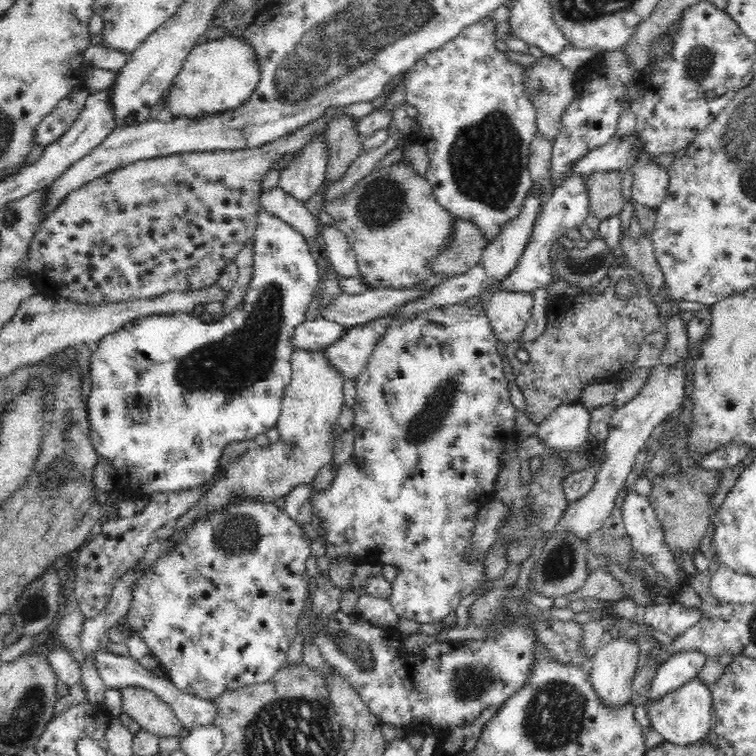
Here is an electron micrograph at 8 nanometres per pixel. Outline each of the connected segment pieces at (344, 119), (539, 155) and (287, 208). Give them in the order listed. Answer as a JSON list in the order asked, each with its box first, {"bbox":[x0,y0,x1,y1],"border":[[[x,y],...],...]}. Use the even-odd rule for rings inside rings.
[{"bbox":[324,114,363,186],"border":[[[336,114],[324,132],[328,151],[327,173],[324,186],[340,180],[350,164],[361,153],[363,142],[356,130],[358,119],[346,114]]]},{"bbox":[528,132,554,199],"border":[[[536,132],[536,138],[530,144],[528,168],[533,182],[533,192],[543,194],[549,199],[554,192],[552,181],[552,142],[542,133]]]},{"bbox":[260,185,319,240],"border":[[[279,185],[262,190],[260,208],[272,215],[278,215],[284,222],[300,231],[308,240],[318,238],[319,219],[301,201],[286,194]]]}]

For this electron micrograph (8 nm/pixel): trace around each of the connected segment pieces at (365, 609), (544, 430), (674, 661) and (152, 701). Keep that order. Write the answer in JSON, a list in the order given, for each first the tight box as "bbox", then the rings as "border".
[{"bbox":[356,594,398,630],"border":[[[360,594],[356,612],[370,621],[374,626],[396,630],[398,620],[397,612],[393,609],[389,599],[368,594]]]},{"bbox":[535,401,590,450],"border":[[[579,401],[564,404],[538,425],[535,435],[545,444],[545,448],[582,450],[588,438],[590,419],[590,412]]]},{"bbox":[643,650,707,708],"border":[[[690,650],[672,654],[664,660],[657,668],[643,708],[648,708],[648,704],[664,698],[664,694],[670,694],[672,690],[684,686],[688,680],[698,678],[697,672],[704,666],[707,658],[697,650]]]},{"bbox":[122,686,182,736],"border":[[[126,686],[122,691],[122,712],[140,723],[145,731],[154,736],[178,736],[182,722],[176,718],[172,707],[150,690]]]}]

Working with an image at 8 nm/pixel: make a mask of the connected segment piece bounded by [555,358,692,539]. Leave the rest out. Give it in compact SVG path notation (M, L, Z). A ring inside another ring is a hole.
M686 358L684 362L676 362L672 366L664 366L662 363L654 366L640 392L613 415L608 426L609 435L605 439L605 459L598 469L594 486L586 496L574 500L569 504L569 508L564 510L564 516L558 520L556 535L574 533L578 539L588 539L606 522L615 507L614 500L618 492L624 488L624 482L634 466L638 452L643 446L650 444L652 430L670 418L673 412L681 410L685 370L690 367L691 361L690 358Z

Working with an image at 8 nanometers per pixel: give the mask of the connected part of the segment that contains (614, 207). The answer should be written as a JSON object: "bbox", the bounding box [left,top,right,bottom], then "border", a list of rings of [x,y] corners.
{"bbox":[585,171,624,220],"border":[[[620,171],[594,172],[585,178],[589,213],[600,220],[620,214],[624,206]]]}

